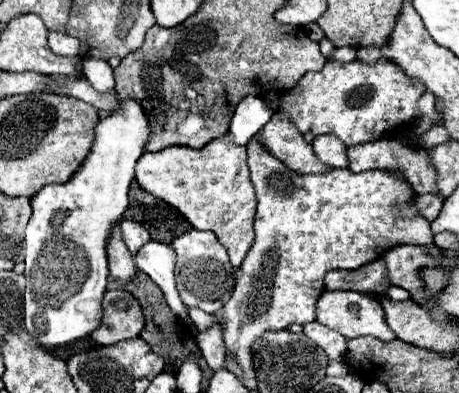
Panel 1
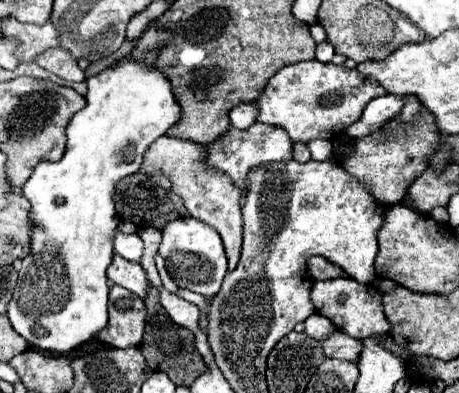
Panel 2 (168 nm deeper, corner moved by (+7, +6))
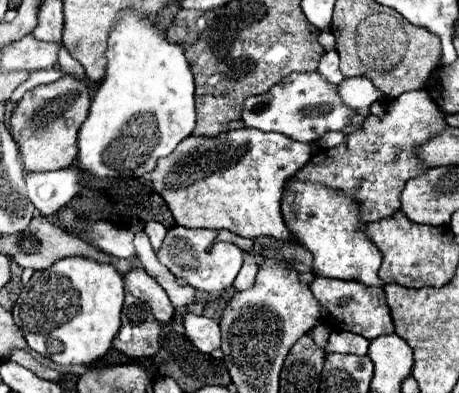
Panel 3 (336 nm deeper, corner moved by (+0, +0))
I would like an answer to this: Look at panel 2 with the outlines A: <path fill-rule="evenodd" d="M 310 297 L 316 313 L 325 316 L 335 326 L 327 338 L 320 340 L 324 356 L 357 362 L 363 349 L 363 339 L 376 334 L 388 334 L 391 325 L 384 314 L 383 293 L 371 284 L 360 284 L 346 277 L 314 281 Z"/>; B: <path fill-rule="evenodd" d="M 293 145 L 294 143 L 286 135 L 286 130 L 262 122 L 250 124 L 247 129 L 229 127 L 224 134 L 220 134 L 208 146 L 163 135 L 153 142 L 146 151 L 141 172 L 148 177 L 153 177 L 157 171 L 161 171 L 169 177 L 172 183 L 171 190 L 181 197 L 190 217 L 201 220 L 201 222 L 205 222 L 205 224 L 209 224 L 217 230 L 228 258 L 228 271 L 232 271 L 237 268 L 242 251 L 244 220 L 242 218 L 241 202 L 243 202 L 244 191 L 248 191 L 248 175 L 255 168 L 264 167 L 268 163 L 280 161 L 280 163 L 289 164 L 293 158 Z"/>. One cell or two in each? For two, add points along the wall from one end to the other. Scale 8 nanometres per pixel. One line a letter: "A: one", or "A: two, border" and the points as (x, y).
A: two, border (336, 329), (345, 331), (362, 341)
B: two, border (207, 146), (206, 165), (215, 170), (222, 171), (235, 186), (238, 186), (243, 191)

